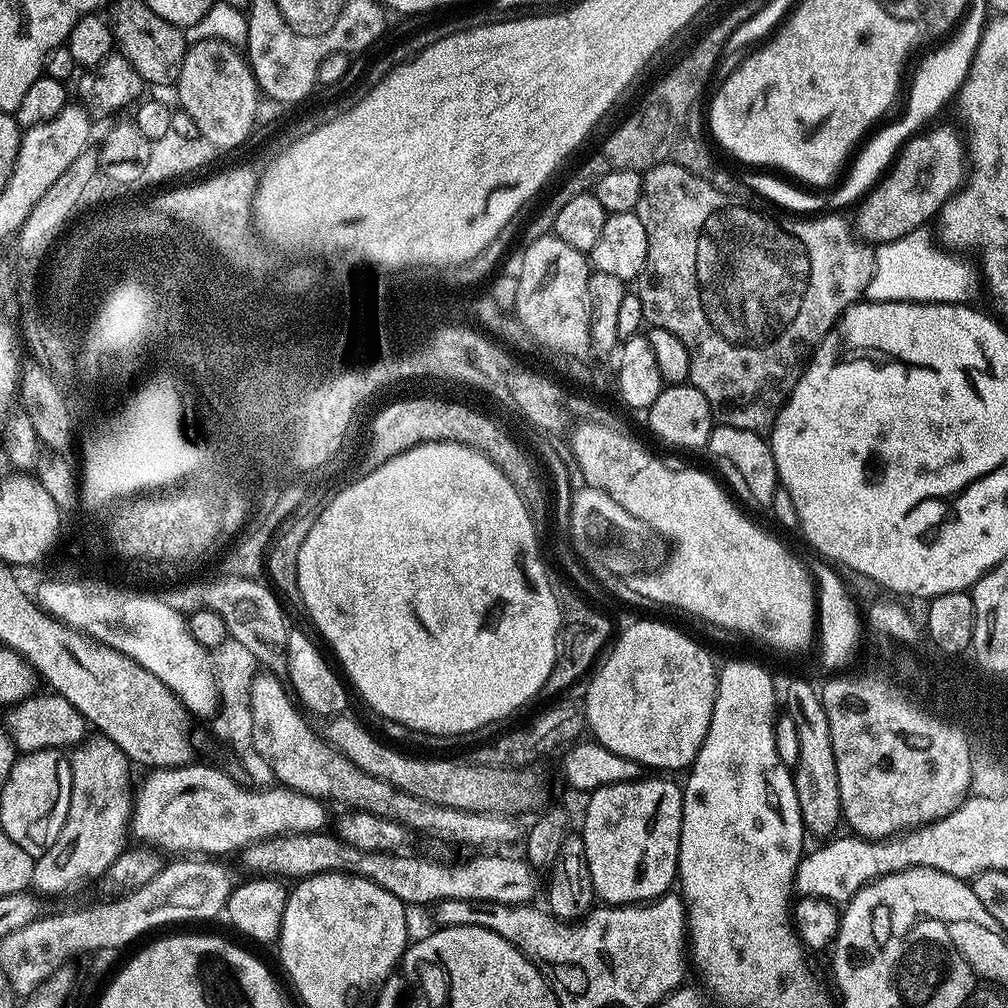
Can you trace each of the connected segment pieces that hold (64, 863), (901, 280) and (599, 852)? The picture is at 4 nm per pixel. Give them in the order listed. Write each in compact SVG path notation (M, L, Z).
M96 734L71 753L70 763L70 810L66 822L62 822L62 834L58 834L50 850L35 857L31 887L44 896L60 896L79 884L99 881L123 851L124 832L126 836L130 824L130 761L123 750Z
M927 227L919 228L875 249L874 274L864 291L864 296L869 301L914 304L968 304L975 301L972 299L980 292L980 282L982 286L981 273L976 273L960 257L963 255L947 247L939 248L928 231Z
M641 778L639 780L631 780L625 784L611 784L610 786L602 786L597 788L595 792L587 797L588 805L584 808L584 829L582 835L584 845L586 846L586 862L588 863L588 876L592 880L592 891L597 897L600 896L605 905L619 906L622 904L643 904L651 902L658 896L663 896L669 891L668 888L673 887L674 881L677 879L678 873L678 854L680 853L680 831L682 830L682 802L684 794L679 783L675 784L672 780L647 780Z

